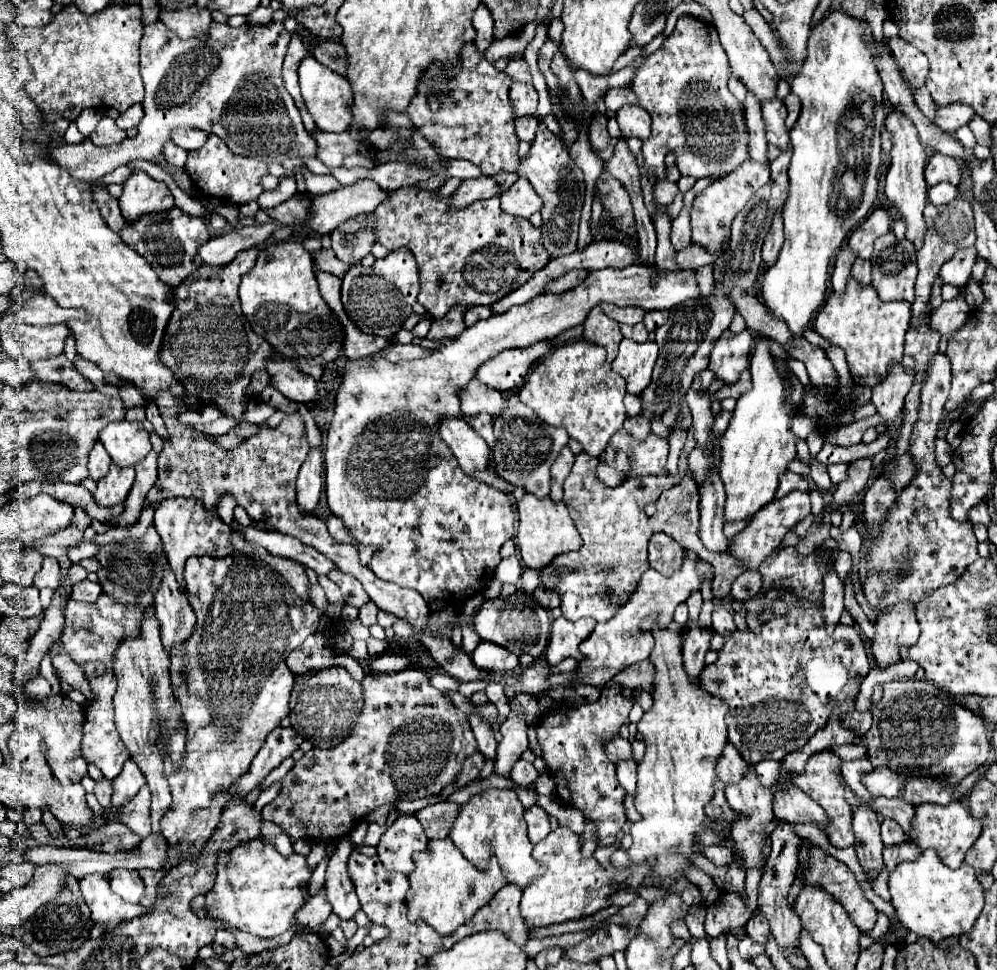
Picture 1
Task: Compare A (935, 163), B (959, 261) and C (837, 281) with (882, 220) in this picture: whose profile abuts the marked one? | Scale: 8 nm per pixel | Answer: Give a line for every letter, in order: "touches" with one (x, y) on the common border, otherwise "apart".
A: apart
B: apart
C: touches (850, 249)

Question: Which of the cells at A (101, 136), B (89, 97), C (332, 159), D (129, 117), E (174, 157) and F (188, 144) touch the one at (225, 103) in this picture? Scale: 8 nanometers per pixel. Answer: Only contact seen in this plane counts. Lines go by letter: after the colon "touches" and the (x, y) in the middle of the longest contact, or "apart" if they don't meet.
A: touches (105, 146)
B: touches (139, 65)
C: touches (316, 144)
D: touches (143, 114)
E: touches (167, 160)
F: touches (188, 128)

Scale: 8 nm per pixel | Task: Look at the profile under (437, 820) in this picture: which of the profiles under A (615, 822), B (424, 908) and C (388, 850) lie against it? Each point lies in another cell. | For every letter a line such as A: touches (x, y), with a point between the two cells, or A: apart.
A: apart
B: touches (438, 838)
C: touches (422, 826)

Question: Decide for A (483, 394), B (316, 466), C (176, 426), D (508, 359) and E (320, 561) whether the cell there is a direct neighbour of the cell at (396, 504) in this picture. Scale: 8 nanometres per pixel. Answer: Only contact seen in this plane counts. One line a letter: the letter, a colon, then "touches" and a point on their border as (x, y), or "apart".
A: touches (459, 396)
B: touches (323, 464)
C: touches (397, 584)
D: touches (505, 350)
E: apart

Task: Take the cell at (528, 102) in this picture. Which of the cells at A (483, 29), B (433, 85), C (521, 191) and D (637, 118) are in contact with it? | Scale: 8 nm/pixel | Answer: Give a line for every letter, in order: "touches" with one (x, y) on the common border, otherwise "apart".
A: apart
B: touches (511, 100)
C: apart
D: apart

